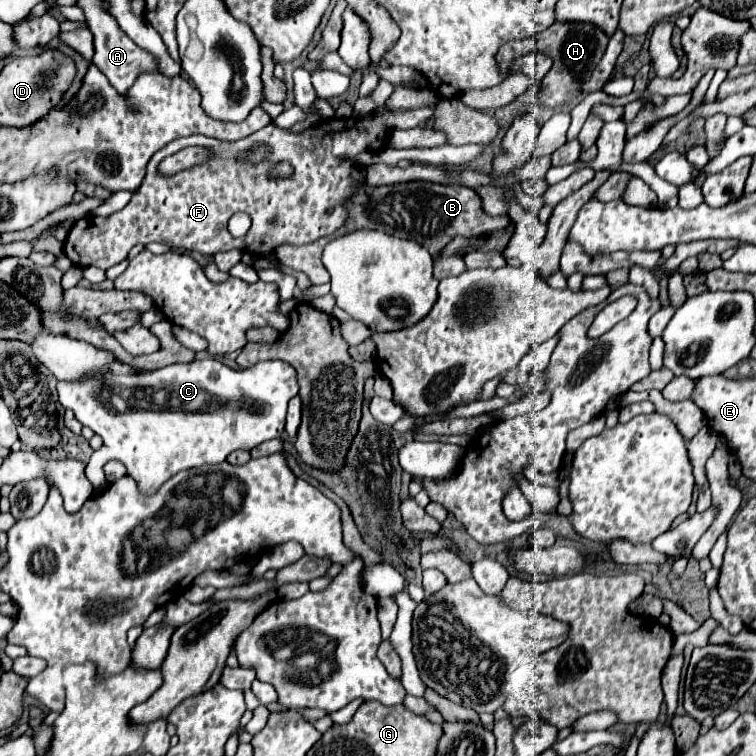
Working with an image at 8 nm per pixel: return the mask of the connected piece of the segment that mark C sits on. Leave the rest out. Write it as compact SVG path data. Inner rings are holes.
M202 359L202 361L192 361L192 363L186 363L186 365L168 365L164 369L156 369L156 371L148 371L148 373L138 373L138 375L128 375L128 377L116 377L116 375L98 375L98 377L110 377L110 379L96 379L92 381L90 375L88 379L82 377L80 381L58 381L56 385L56 391L58 391L58 401L64 409L72 409L74 411L74 417L84 425L84 427L90 427L96 435L102 437L102 447L98 451L92 453L88 465L86 465L86 477L88 481L94 485L94 488L98 488L104 485L107 481L105 473L103 472L104 463L116 459L116 461L122 461L128 469L128 475L132 479L136 479L136 483L140 485L142 491L146 493L154 493L154 489L158 489L164 481L168 481L170 477L174 477L176 473L184 471L184 469L192 469L192 467L200 467L200 465L218 465L222 461L226 461L226 457L232 453L232 451L238 451L238 449L244 449L244 451L252 451L254 447L258 447L260 443L264 441L270 441L270 439L276 439L276 437L282 437L284 435L284 419L286 419L286 407L288 407L288 401L298 393L298 383L296 383L296 369L292 365L288 365L286 361L262 361L258 365L252 365L248 369L230 369L228 365L216 361L216 359ZM104 387L110 387L108 393L102 397L102 389ZM118 401L124 403L124 411L116 411L114 405L118 405Z

